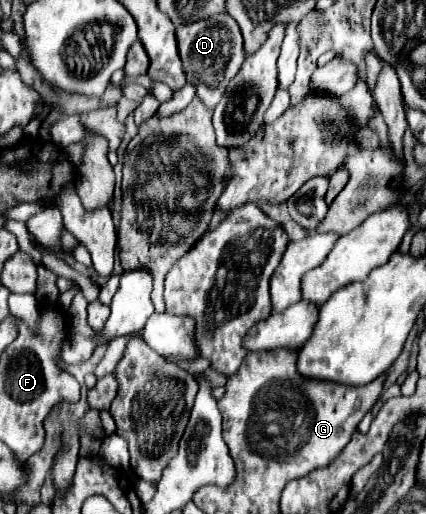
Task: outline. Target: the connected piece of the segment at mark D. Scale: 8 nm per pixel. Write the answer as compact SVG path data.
M211 16L193 24L183 24L175 30L177 36L177 46L179 46L179 54L183 58L185 64L189 64L189 70L185 68L185 72L191 76L191 80L195 82L197 88L197 96L203 100L203 104L213 110L219 100L223 98L223 92L227 90L227 84L231 82L231 78L239 72L245 54L243 54L243 38L239 32L237 22L229 16Z

